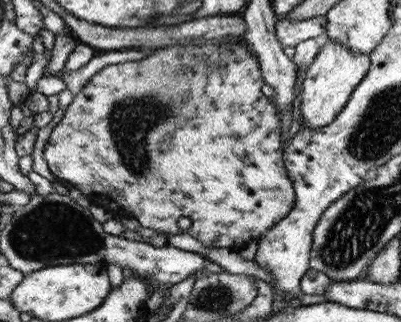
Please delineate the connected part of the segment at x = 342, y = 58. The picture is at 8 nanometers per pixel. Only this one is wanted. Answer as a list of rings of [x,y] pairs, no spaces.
[[[321,39],[320,49],[316,52],[312,63],[304,71],[300,98],[301,129],[325,127],[334,121],[336,115],[344,107],[352,90],[362,81],[369,68],[369,54],[355,54],[349,47],[328,39]]]

